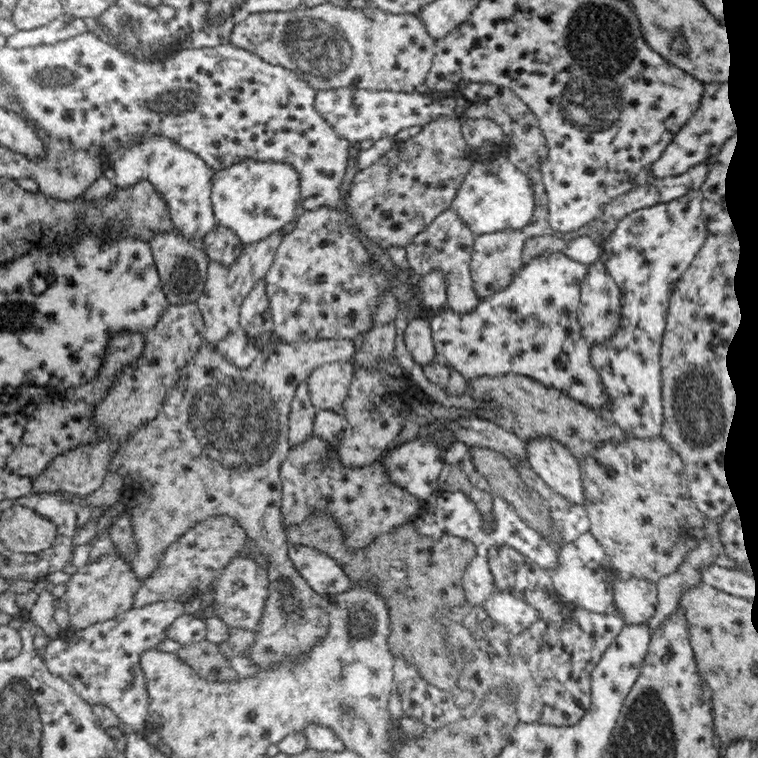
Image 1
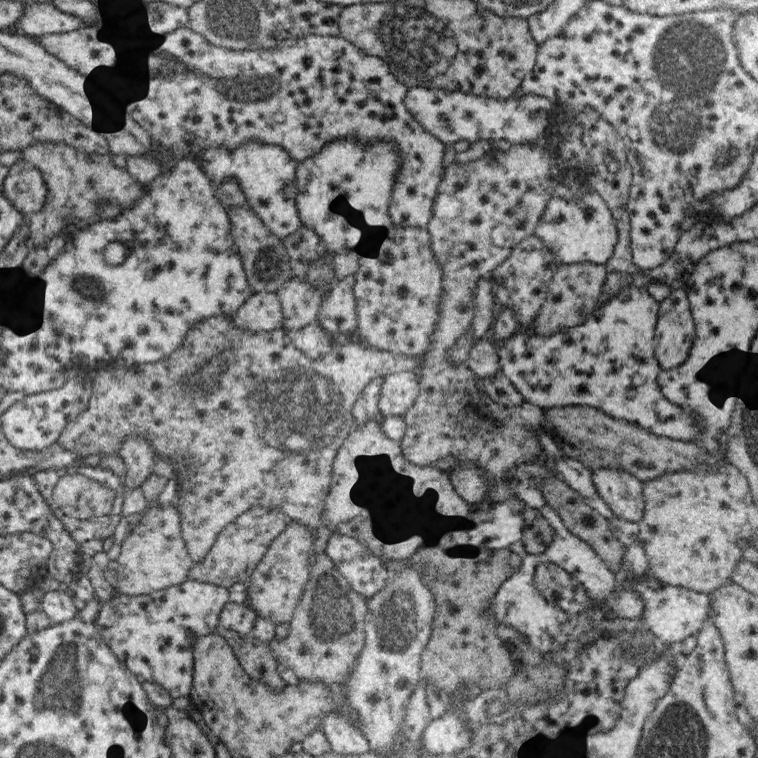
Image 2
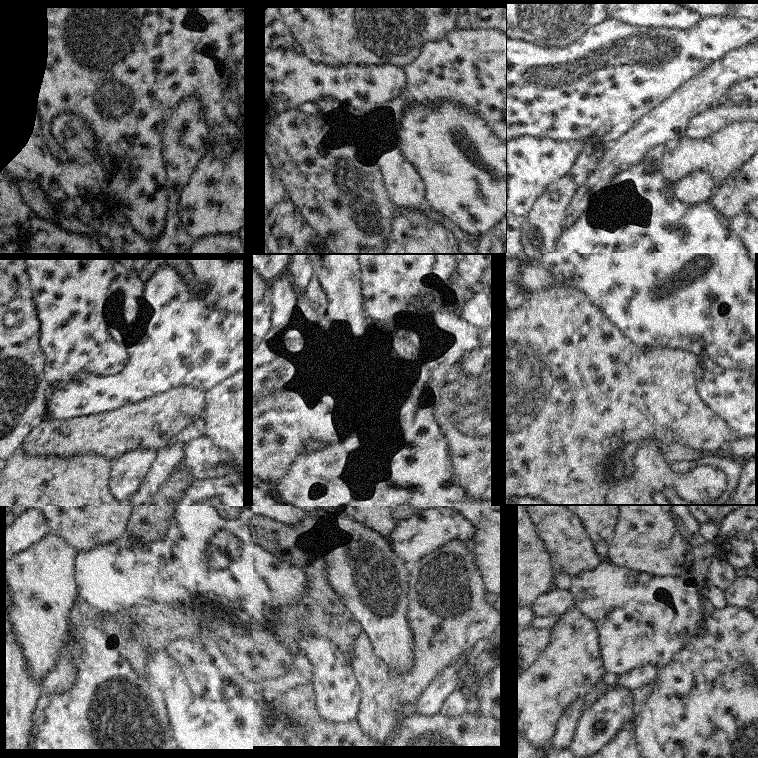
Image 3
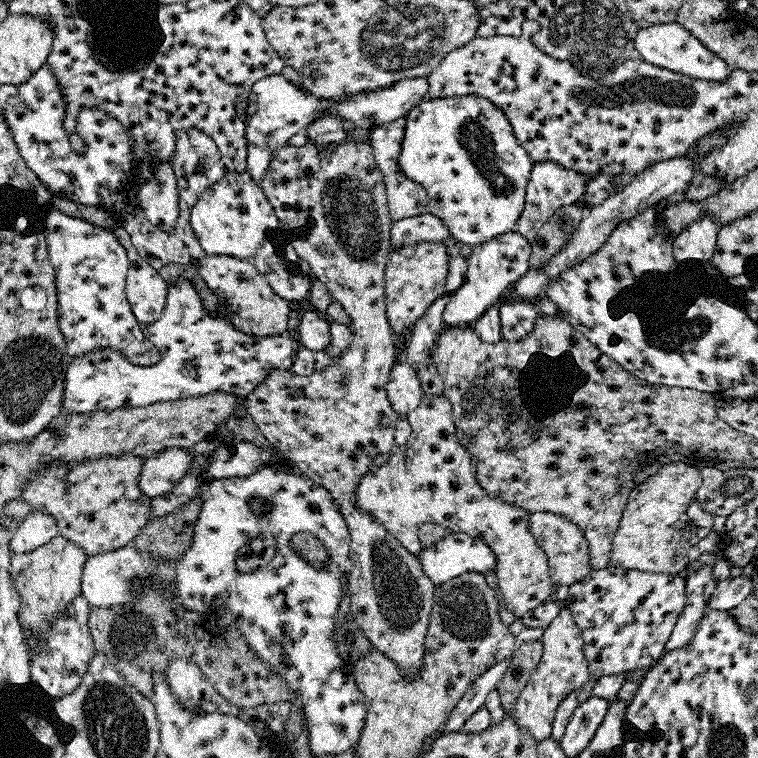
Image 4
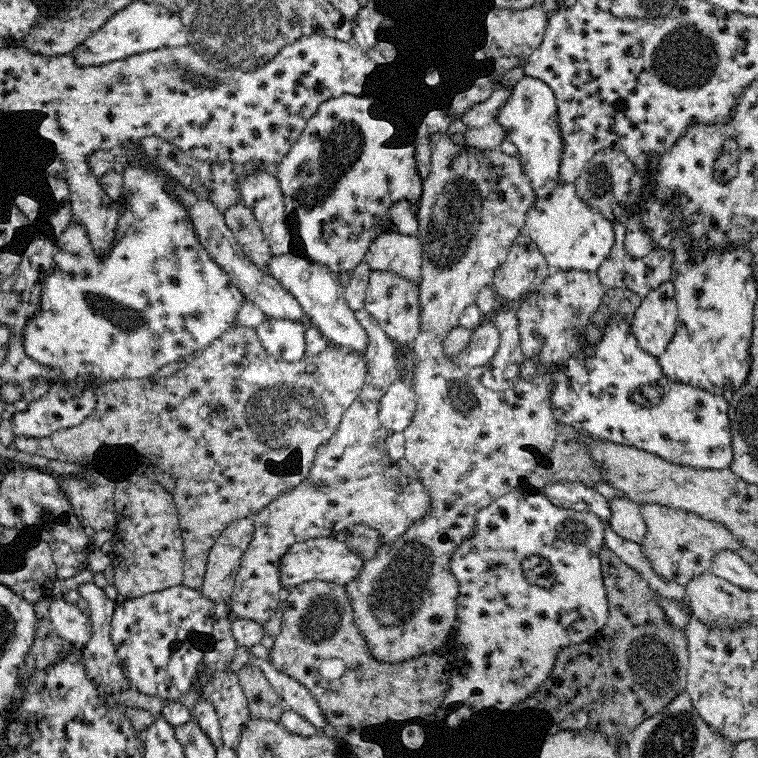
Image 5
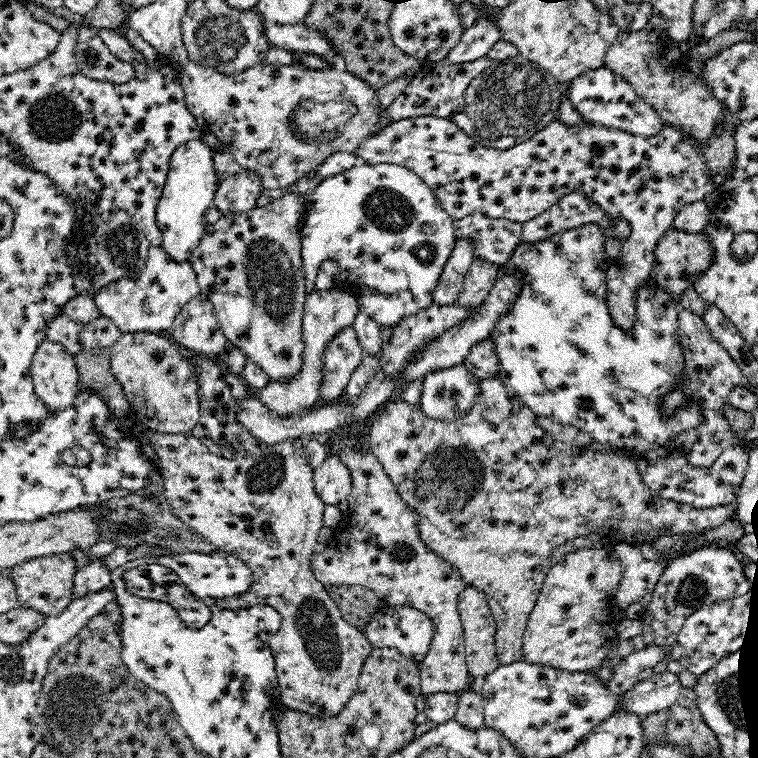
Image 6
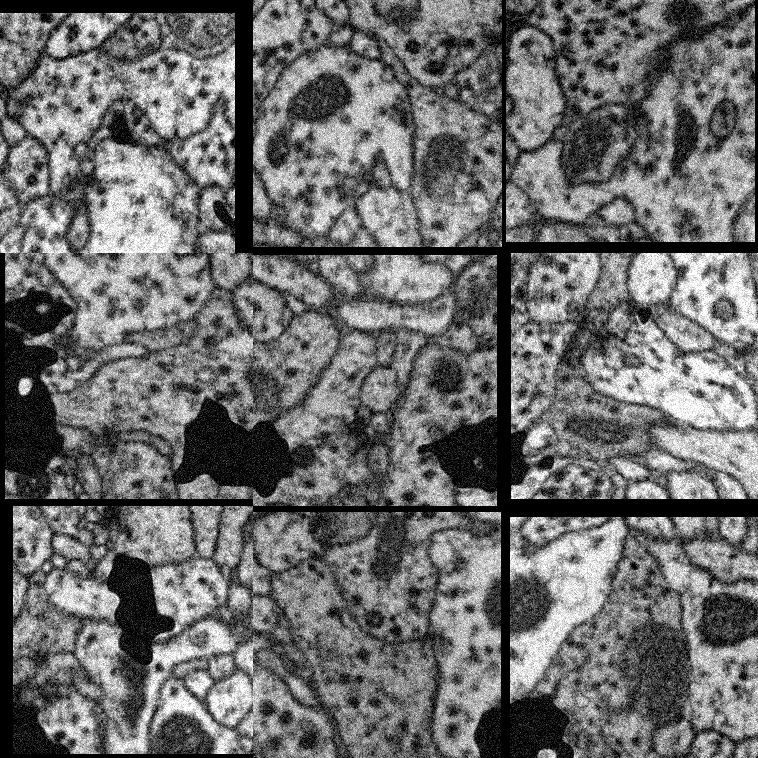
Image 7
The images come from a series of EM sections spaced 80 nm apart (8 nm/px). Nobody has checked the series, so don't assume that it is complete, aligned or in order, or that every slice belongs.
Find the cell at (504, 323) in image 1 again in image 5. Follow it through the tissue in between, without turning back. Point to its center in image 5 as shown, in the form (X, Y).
(593, 393)

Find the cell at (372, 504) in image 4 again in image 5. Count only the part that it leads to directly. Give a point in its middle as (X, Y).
(352, 483)

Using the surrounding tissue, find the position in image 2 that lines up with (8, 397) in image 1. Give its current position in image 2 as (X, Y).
(74, 363)

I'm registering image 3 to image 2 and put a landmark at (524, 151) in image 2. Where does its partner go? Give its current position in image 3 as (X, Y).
(290, 110)

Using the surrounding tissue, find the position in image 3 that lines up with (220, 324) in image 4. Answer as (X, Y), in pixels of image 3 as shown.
(196, 316)

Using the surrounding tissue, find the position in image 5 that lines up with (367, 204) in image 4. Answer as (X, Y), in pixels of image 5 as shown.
(440, 214)

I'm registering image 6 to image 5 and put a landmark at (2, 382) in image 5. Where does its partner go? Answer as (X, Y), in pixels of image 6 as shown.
(737, 454)

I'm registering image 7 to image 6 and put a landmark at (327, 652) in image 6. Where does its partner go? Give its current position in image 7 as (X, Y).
(379, 573)

